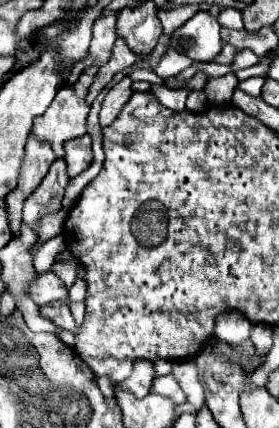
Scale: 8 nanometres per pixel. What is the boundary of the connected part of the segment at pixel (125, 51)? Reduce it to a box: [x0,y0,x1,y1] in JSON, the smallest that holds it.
[95,37,137,85]

